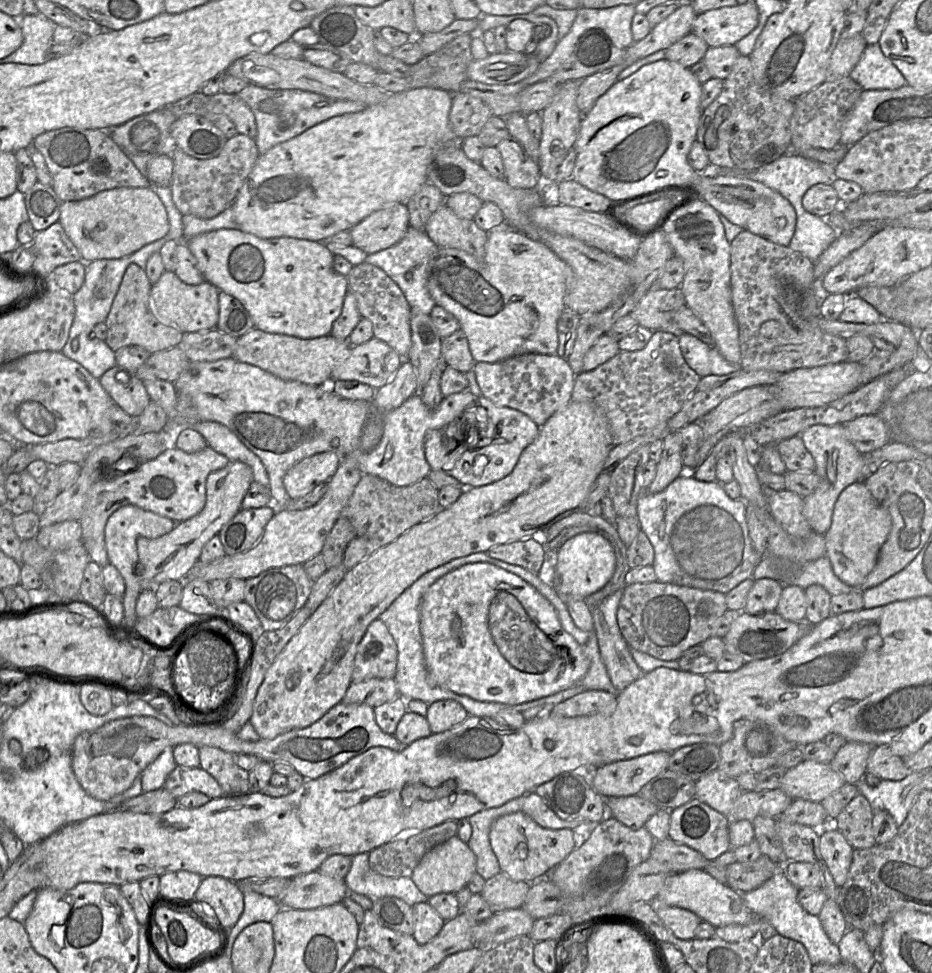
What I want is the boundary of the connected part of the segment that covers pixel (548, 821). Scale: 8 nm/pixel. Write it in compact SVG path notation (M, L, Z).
M535 792L525 796L521 811L543 828L574 830L583 820L563 820L553 812Z

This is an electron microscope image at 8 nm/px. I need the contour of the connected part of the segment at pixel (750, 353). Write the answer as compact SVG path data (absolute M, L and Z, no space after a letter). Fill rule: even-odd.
M742 230L731 242L730 244L730 271L731 271L731 302L734 311L734 315L738 325L738 337L739 337L739 347L741 356L741 368L746 371L755 370L768 370L777 373L785 373L794 369L800 368L812 368L823 366L827 364L836 364L840 362L846 362L848 357L848 349L846 345L846 339L839 336L834 336L829 333L824 332L819 327L819 304L813 293L813 262L805 257L798 251L791 249L789 246L782 246L776 244L762 236L751 233L748 230ZM768 320L778 321L781 325L780 335L773 339L764 338L760 335L759 329L762 323Z

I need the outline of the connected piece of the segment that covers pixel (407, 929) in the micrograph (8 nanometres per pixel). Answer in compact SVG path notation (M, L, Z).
M383 897L373 901L371 911L383 926L413 936L413 908L405 901L396 897Z

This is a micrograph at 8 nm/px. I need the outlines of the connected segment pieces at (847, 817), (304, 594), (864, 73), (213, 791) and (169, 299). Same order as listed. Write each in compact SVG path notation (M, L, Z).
M858 793L834 820L834 826L854 849L876 844L873 830L874 810L867 798Z
M302 564L271 568L245 580L244 602L254 610L263 631L276 630L285 626L305 605L313 583Z
M879 43L866 46L850 77L863 90L895 90L908 85L901 72L883 54Z
M177 767L169 774L164 786L176 799L190 792L201 792L210 799L224 795L216 779L199 767Z
M165 270L160 279L151 287L151 309L156 317L168 319L183 333L215 329L219 320L220 290L210 282L199 285L183 282L175 272Z

